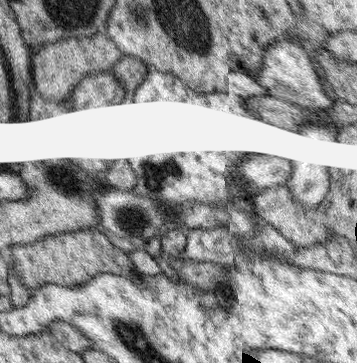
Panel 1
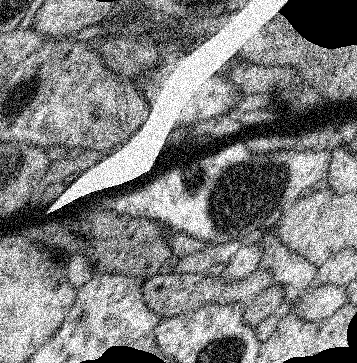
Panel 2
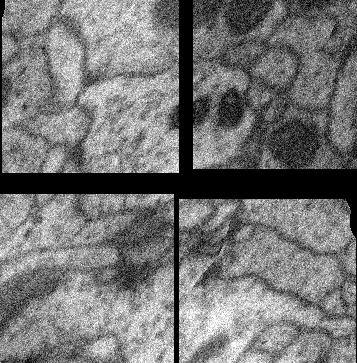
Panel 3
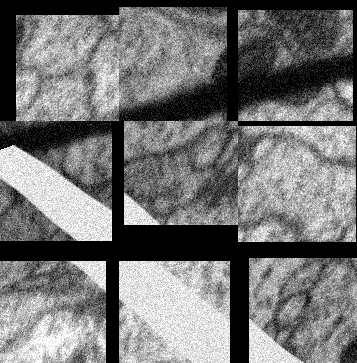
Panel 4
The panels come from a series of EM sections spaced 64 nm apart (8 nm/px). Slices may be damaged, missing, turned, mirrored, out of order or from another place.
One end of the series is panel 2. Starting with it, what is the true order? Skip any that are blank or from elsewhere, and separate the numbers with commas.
2, 4, 3, 1

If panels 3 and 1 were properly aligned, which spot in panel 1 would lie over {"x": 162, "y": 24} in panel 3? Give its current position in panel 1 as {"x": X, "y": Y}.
{"x": 196, "y": 40}

